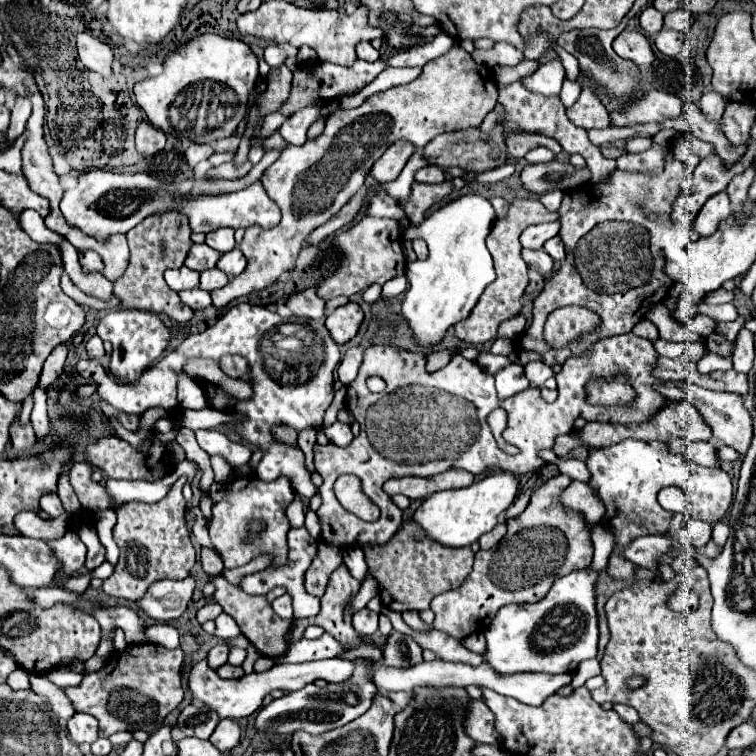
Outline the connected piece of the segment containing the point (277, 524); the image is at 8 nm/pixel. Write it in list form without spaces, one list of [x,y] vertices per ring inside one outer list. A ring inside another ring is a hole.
[[[238,477],[232,481],[230,489],[226,491],[224,499],[212,507],[212,531],[210,539],[216,547],[220,559],[224,561],[226,569],[242,567],[250,559],[256,559],[256,555],[270,553],[274,555],[270,567],[280,567],[288,559],[288,519],[284,515],[286,507],[294,501],[294,489],[286,477],[278,477],[276,481],[262,481],[258,477]],[[262,523],[262,531],[252,533],[250,525]]]

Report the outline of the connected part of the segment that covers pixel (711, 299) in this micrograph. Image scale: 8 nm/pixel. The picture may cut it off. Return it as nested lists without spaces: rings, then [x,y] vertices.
[[[716,289],[716,291],[712,291],[710,295],[706,295],[704,303],[710,303],[710,305],[718,305],[718,303],[730,303],[730,301],[732,301],[732,297],[734,297],[734,293],[724,291],[724,289]]]

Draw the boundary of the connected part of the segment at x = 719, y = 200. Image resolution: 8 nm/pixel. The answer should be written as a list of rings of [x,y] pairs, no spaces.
[[[722,191],[722,193],[710,197],[710,199],[704,203],[702,211],[698,213],[698,219],[694,221],[694,229],[696,229],[700,235],[712,235],[712,233],[716,231],[718,223],[720,223],[722,219],[728,219],[730,213],[732,213],[732,211],[730,211],[730,199],[728,199],[728,195]]]

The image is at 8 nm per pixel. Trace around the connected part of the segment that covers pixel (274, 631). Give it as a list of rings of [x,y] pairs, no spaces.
[[[210,577],[210,583],[216,587],[214,591],[214,601],[222,605],[224,613],[232,615],[236,619],[236,623],[240,625],[242,633],[254,643],[254,647],[266,655],[266,657],[280,657],[284,655],[284,651],[288,649],[288,627],[290,621],[280,619],[278,615],[274,615],[274,611],[270,609],[270,605],[266,603],[266,597],[254,597],[254,595],[246,595],[242,589],[230,585],[224,577]]]

